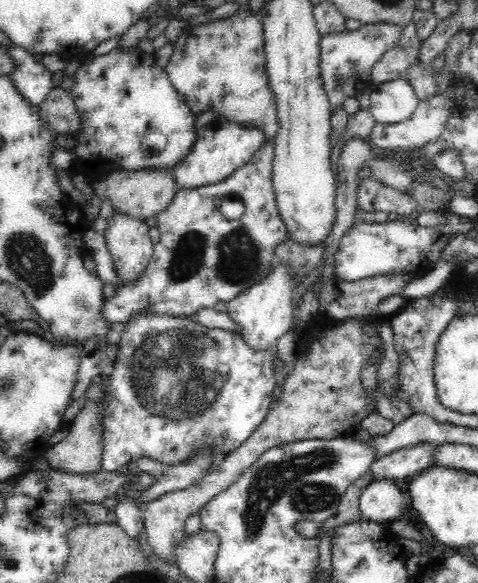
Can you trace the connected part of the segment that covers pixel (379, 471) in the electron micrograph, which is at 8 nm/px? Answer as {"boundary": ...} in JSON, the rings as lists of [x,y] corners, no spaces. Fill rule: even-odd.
{"boundary":[[[421,442],[376,458],[370,466],[373,481],[405,482],[415,472],[423,472],[424,468],[429,468],[437,448],[437,444]]]}

